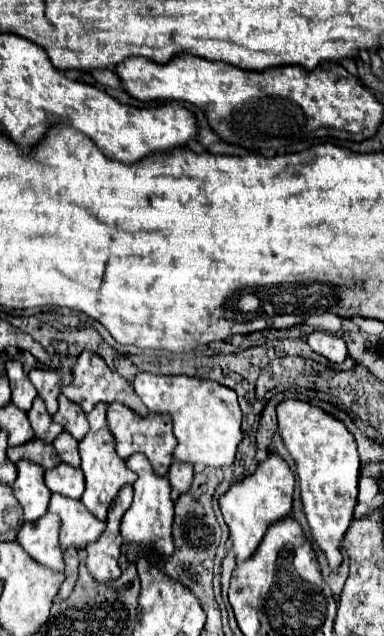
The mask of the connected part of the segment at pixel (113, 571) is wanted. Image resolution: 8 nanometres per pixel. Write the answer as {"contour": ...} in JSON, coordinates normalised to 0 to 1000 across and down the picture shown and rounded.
{"contour":[[[326,764],[299,789],[289,792],[289,802],[279,808],[279,830],[273,836],[263,840],[258,852],[227,858],[227,893],[237,899],[237,906],[263,915],[263,918],[279,918],[279,915],[294,915],[315,906],[315,896],[310,896],[310,871],[315,871],[315,840],[310,840],[310,824],[315,824],[315,814],[320,808],[331,805],[331,799],[341,796],[341,783],[346,783],[346,767],[341,764]]]}

